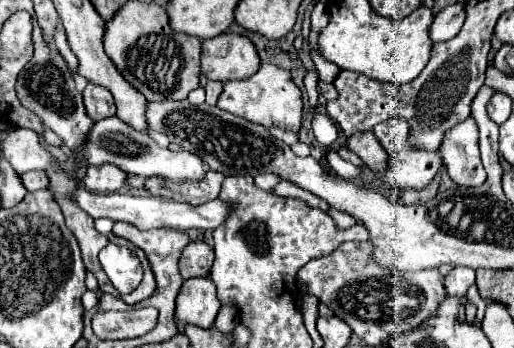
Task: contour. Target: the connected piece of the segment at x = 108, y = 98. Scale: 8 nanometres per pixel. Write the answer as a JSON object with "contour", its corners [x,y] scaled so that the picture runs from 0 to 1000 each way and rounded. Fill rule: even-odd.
{"contour":[[[173,236],[161,259],[161,287],[165,287],[173,339],[181,339],[185,351],[200,345],[204,333],[224,333],[224,293],[208,253],[196,253],[196,247]]]}

